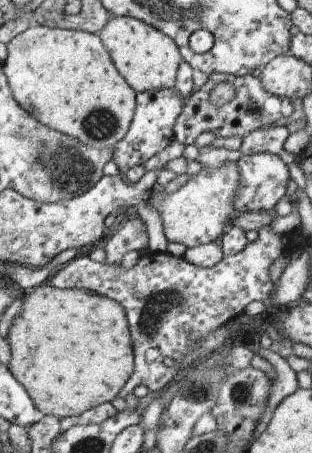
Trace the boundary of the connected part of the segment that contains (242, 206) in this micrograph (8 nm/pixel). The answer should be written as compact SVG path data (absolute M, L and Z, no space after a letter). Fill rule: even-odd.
M277 154L242 155L237 163L238 174L240 174L236 196L234 196L234 208L237 212L273 212L276 203L283 196L289 195L293 184L288 166Z

